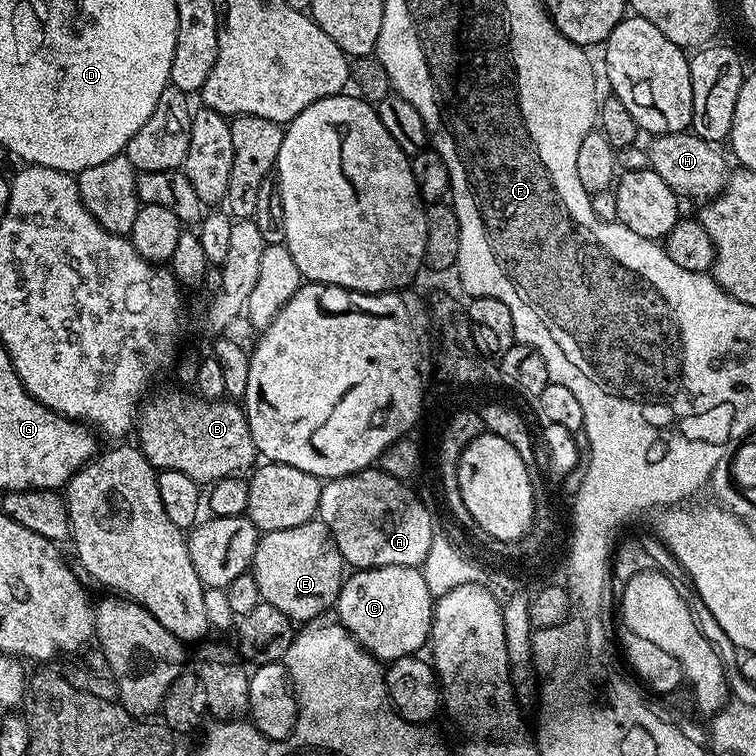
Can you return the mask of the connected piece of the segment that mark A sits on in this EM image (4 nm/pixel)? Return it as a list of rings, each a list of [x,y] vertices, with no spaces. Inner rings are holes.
[[[379,470],[355,472],[321,483],[318,519],[330,530],[345,565],[356,570],[378,566],[421,567],[434,535],[432,516],[427,506],[408,487],[405,481],[395,480]]]

